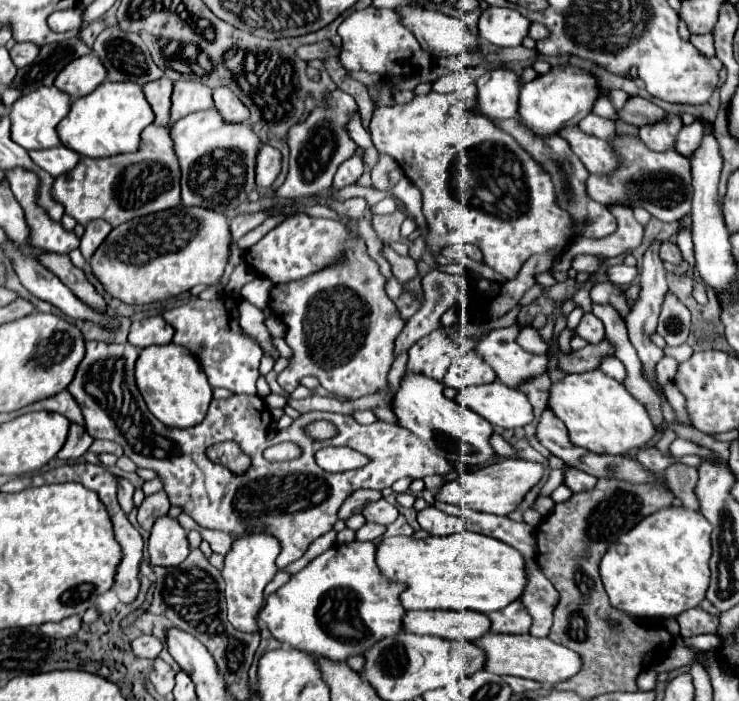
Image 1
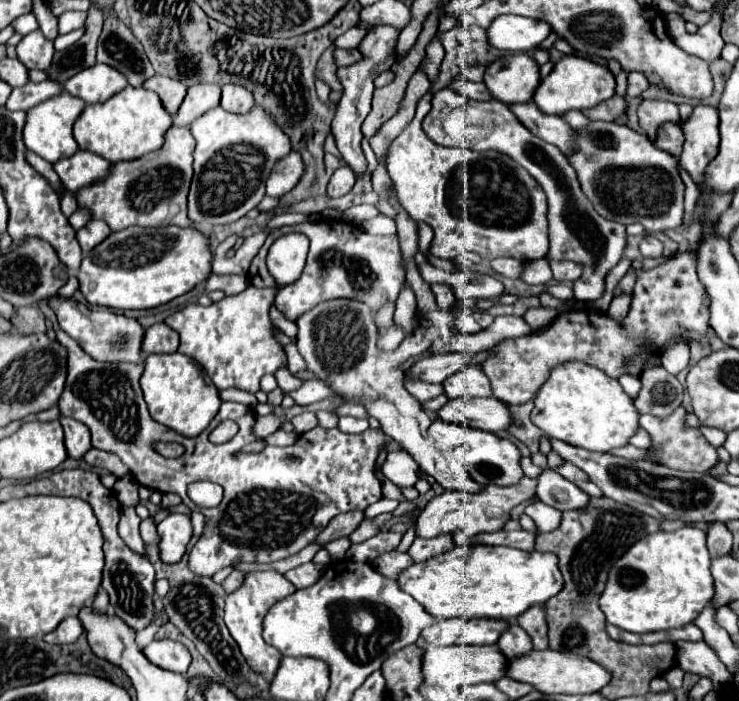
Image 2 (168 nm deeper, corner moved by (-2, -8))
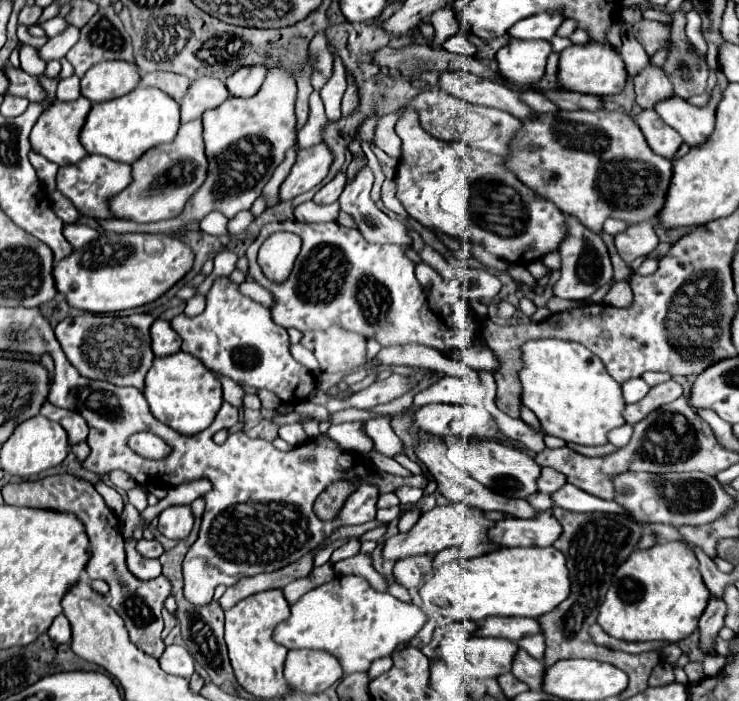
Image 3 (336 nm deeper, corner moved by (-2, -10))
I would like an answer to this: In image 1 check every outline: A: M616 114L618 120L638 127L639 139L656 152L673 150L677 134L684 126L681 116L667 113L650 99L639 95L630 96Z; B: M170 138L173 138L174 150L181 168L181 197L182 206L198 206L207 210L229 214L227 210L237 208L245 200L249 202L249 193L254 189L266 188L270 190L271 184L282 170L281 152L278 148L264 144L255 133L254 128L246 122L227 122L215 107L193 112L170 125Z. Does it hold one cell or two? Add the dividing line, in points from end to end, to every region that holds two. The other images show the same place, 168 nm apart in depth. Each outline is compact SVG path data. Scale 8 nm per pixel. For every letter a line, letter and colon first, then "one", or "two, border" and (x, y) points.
A: two, border (668, 113), (652, 124), (638, 127)
B: two, border (262, 143), (255, 159), (255, 185), (257, 187)

